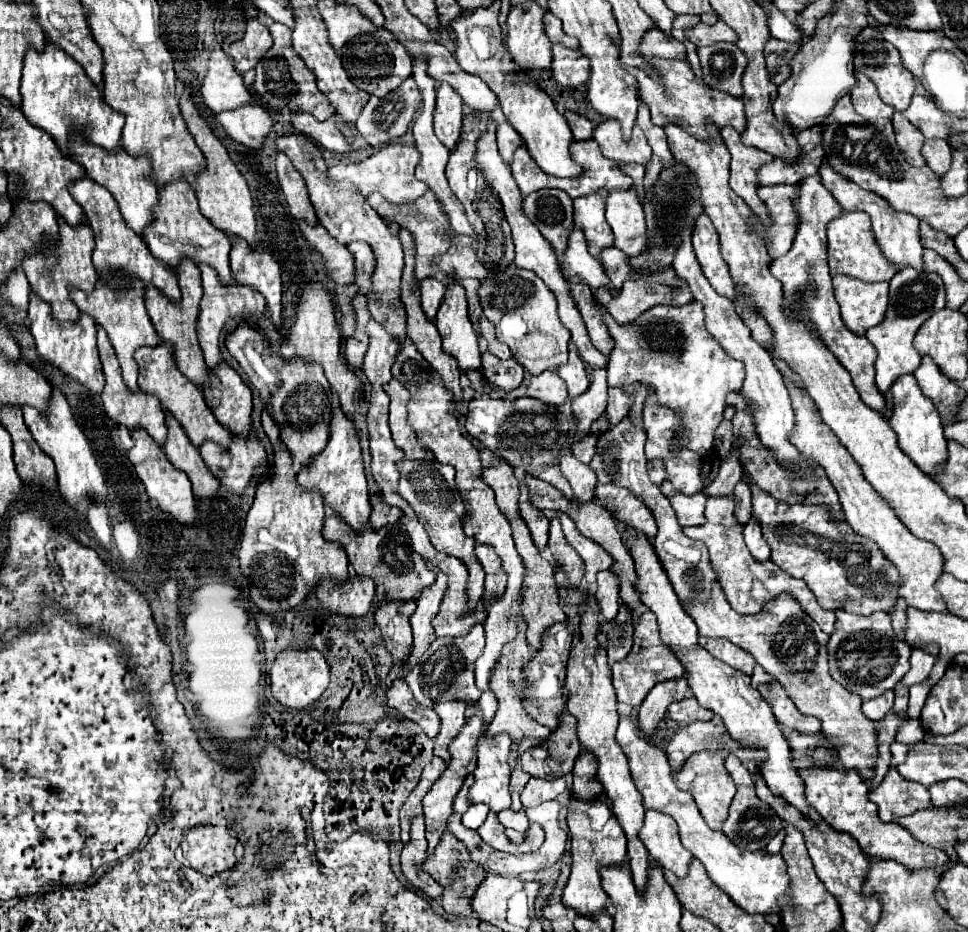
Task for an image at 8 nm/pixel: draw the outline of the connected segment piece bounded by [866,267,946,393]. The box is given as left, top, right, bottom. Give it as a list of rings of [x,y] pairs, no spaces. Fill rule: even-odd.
[[[912,267],[902,269],[900,275],[894,275],[890,281],[890,303],[886,317],[880,325],[868,329],[866,339],[878,349],[878,359],[876,359],[876,385],[880,393],[886,393],[890,385],[906,375],[918,369],[922,357],[918,351],[914,351],[914,335],[920,329],[920,325],[936,311],[944,309],[946,299],[944,299],[944,285],[940,275],[936,273],[926,273],[926,271],[916,271]]]

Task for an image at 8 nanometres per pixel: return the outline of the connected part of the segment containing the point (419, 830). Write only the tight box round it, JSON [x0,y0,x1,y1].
[400,817,442,897]

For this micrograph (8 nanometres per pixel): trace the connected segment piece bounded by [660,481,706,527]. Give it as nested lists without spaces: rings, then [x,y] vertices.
[[[664,481],[664,483],[660,485],[660,491],[668,497],[670,505],[672,505],[674,511],[676,511],[678,523],[680,523],[682,527],[706,523],[706,517],[704,517],[706,495],[704,495],[704,493],[694,493],[694,495],[688,497],[688,495],[676,491],[670,481]]]

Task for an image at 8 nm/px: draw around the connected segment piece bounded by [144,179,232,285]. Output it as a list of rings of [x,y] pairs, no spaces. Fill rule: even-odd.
[[[184,179],[174,181],[170,185],[166,185],[164,189],[160,189],[158,197],[160,197],[160,201],[154,209],[156,219],[144,231],[144,241],[150,249],[150,253],[158,261],[168,265],[172,271],[176,271],[178,265],[186,259],[190,259],[194,263],[206,263],[218,273],[218,279],[224,285],[230,285],[232,283],[230,257],[228,257],[230,249],[232,249],[230,237],[224,235],[220,229],[212,227],[212,223],[208,223],[208,219],[200,213],[198,199],[196,199],[190,183],[186,183]]]

